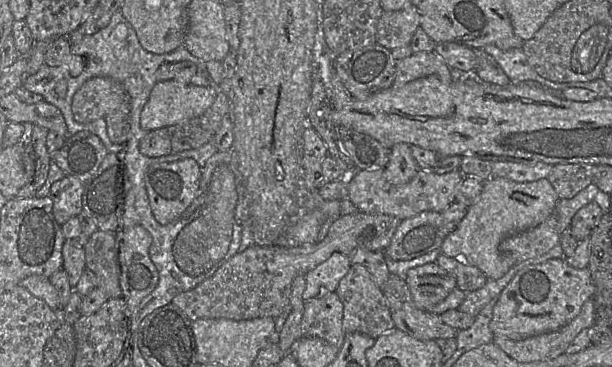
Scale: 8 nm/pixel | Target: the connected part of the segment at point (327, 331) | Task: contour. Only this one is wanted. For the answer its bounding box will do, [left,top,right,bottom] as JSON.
[301,293,345,349]

